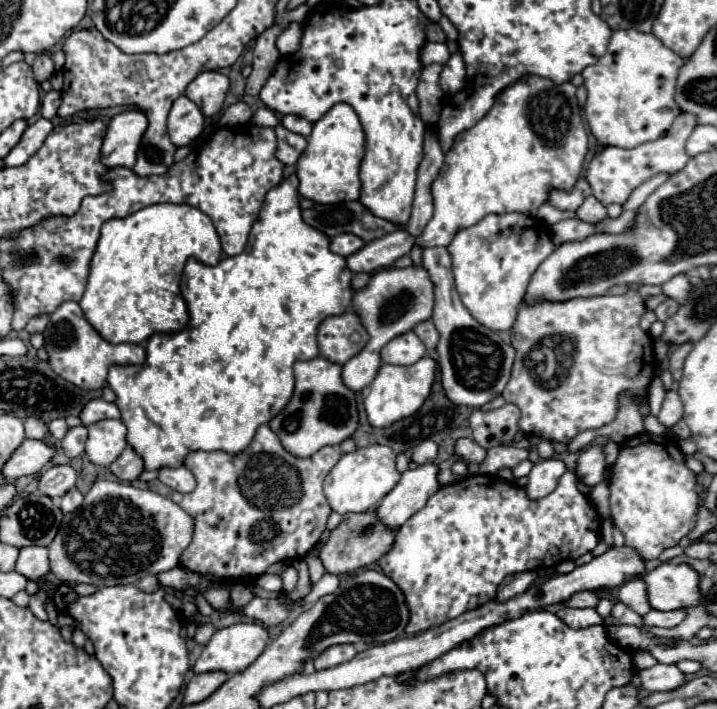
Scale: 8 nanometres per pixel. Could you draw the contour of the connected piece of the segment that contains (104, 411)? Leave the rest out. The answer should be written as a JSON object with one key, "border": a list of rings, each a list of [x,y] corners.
{"border":[[[98,398],[98,400],[88,402],[88,406],[84,406],[80,418],[82,418],[84,426],[90,426],[92,422],[98,422],[98,420],[104,420],[104,418],[120,418],[120,410],[118,410],[116,404]]]}

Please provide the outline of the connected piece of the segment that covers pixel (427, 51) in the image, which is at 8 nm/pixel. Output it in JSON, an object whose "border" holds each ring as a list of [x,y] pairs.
{"border":[[[426,42],[426,46],[420,52],[420,60],[424,66],[438,62],[438,64],[446,64],[450,58],[450,52],[446,48],[446,44],[436,44],[436,42]]]}

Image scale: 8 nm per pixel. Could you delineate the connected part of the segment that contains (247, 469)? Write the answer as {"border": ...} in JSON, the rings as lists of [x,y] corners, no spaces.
{"border":[[[268,424],[256,430],[254,440],[240,454],[190,452],[184,458],[184,466],[194,474],[196,488],[190,494],[174,492],[170,496],[194,520],[192,544],[188,544],[180,556],[182,568],[198,574],[212,574],[222,580],[252,580],[262,576],[274,562],[304,558],[316,546],[326,528],[328,514],[332,512],[322,492],[322,482],[338,460],[340,450],[334,446],[326,446],[308,458],[288,454]]]}

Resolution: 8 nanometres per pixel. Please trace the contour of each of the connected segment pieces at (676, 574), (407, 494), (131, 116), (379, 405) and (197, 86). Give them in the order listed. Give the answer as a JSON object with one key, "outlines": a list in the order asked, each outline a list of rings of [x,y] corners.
{"outlines":[[[[660,564],[646,574],[648,600],[656,610],[680,610],[700,604],[700,576],[688,564]]],[[[428,462],[418,468],[408,468],[396,488],[388,492],[382,502],[376,506],[378,518],[392,528],[402,526],[412,514],[422,510],[436,490],[440,490],[438,482],[438,464]]],[[[128,110],[114,116],[102,138],[102,150],[100,150],[102,164],[108,168],[116,166],[132,168],[146,126],[148,120],[140,110]]],[[[430,356],[420,358],[412,366],[382,364],[382,368],[378,370],[378,376],[370,384],[368,394],[364,398],[364,408],[366,408],[370,424],[374,428],[384,428],[384,426],[390,426],[392,422],[398,422],[400,418],[412,416],[428,398],[428,394],[432,390],[434,374],[436,374],[436,362]]],[[[208,70],[208,72],[198,74],[188,84],[188,88],[186,88],[184,94],[192,102],[196,102],[196,106],[200,106],[200,110],[206,116],[212,116],[212,114],[216,114],[216,112],[222,110],[228,86],[230,86],[228,76],[224,76],[220,72],[214,72],[214,70]]]]}

